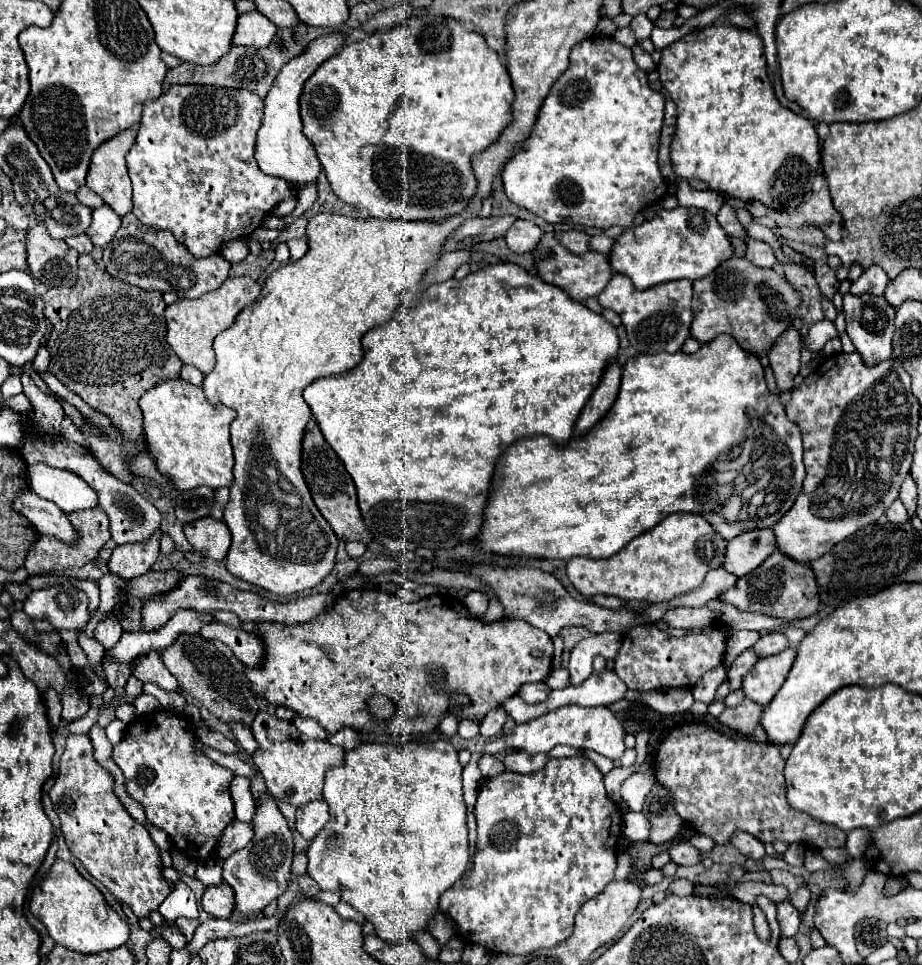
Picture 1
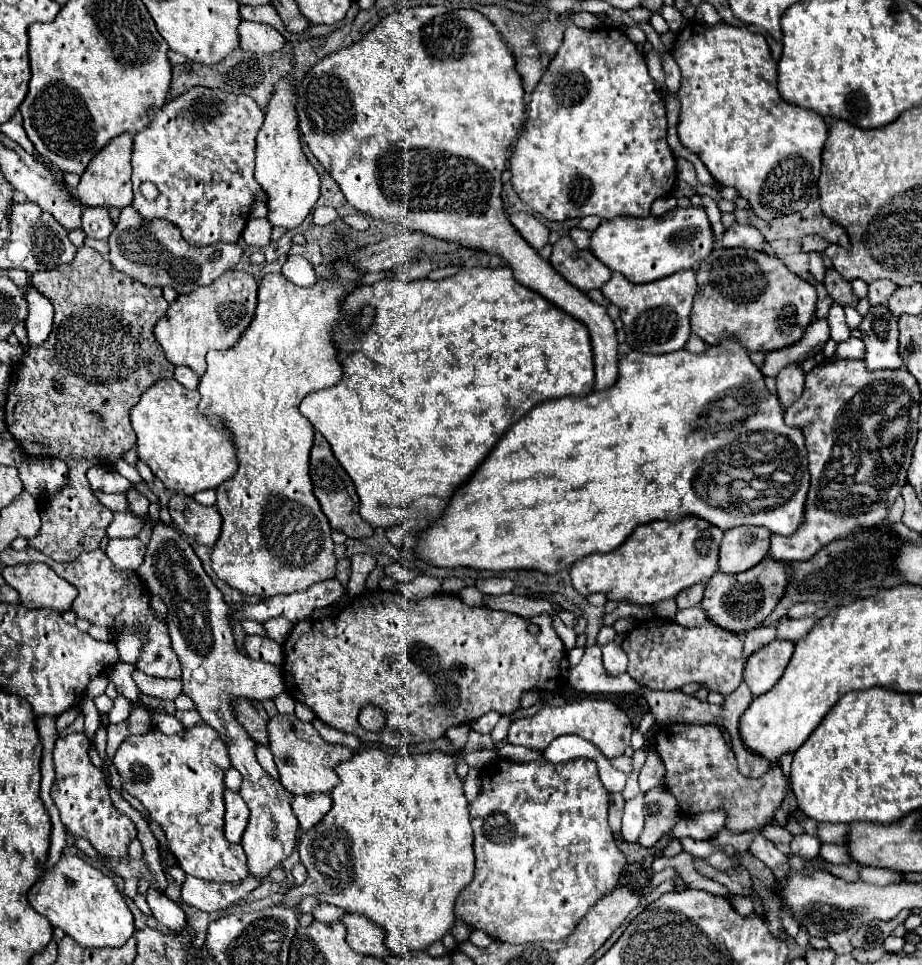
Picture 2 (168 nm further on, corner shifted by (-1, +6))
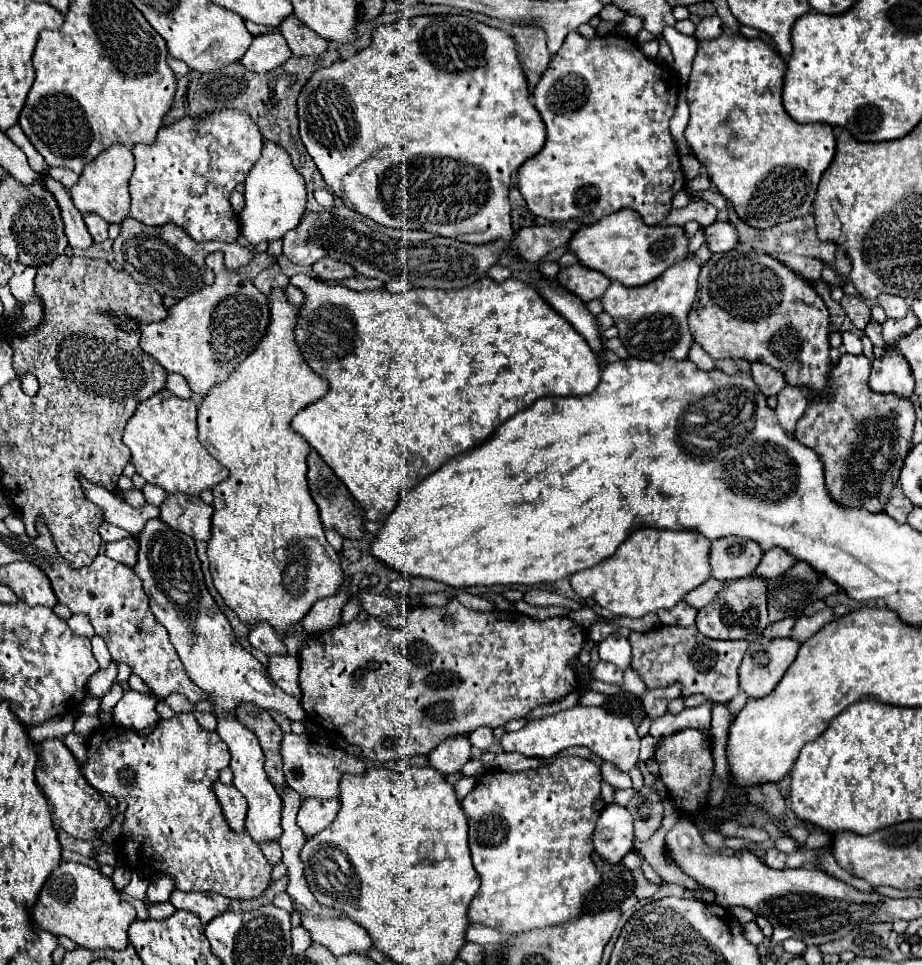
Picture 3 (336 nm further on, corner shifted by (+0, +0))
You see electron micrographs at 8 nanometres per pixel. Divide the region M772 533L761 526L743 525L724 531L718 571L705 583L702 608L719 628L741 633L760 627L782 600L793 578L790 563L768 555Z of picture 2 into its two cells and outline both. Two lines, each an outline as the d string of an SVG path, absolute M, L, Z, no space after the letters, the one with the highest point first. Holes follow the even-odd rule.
M743 525L724 531L718 569L726 574L740 574L768 556L772 533L761 526Z
M768 555L750 568L740 574L726 574L718 570L705 583L702 608L705 613L719 628L724 628L729 632L741 633L760 627L763 620L771 615L779 601L782 600L793 578L790 563L783 560L774 560Z

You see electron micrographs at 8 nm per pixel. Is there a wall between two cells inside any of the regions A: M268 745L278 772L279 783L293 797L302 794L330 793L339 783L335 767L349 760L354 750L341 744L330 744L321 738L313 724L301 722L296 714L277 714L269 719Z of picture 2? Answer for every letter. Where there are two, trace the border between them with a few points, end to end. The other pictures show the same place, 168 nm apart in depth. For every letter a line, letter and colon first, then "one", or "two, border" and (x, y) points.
A: one

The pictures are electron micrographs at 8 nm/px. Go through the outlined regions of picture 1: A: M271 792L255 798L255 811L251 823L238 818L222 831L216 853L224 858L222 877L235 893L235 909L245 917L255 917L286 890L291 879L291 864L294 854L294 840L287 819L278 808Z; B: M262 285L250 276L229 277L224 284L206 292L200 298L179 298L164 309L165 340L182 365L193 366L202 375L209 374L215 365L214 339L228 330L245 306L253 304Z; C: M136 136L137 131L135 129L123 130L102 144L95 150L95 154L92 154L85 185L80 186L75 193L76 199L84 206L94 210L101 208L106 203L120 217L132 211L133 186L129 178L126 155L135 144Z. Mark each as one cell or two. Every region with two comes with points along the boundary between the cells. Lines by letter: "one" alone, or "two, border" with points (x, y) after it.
A: two, border (251, 823), (253, 833), (250, 842), (224, 859)
B: one
C: two, border (84, 185), (87, 185), (105, 202)

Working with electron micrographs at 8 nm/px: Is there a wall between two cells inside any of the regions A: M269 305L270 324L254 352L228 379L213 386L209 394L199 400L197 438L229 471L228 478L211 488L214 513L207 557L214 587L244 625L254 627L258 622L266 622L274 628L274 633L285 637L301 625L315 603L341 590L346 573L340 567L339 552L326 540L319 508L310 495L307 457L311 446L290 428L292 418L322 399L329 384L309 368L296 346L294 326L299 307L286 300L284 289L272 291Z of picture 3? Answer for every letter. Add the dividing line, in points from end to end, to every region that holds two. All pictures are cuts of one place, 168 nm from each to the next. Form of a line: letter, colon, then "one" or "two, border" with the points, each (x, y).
A: one

